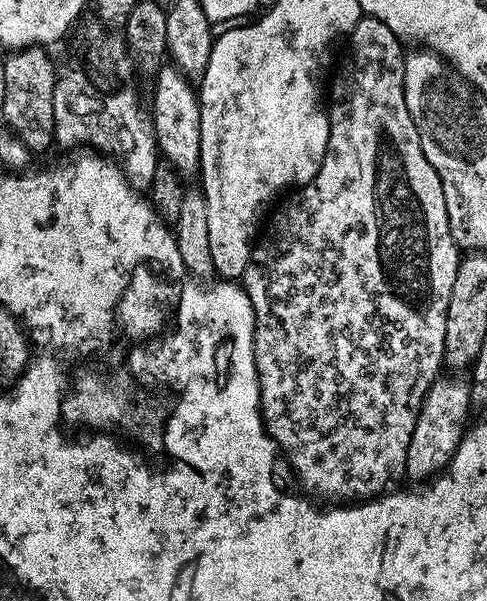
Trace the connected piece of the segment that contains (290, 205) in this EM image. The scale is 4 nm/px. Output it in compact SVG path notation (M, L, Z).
M364 16L351 34L347 35L346 42L349 42L348 55L332 82L332 106L330 102L327 107L330 136L322 168L318 168L312 182L293 189L275 207L276 215L273 216L272 223L271 218L267 223L269 226L268 231L267 226L263 231L264 239L262 234L252 247L252 260L246 268L242 285L250 296L250 304L256 317L254 360L260 381L260 415L264 417L264 427L276 441L279 453L288 457L288 462L300 481L299 489L309 490L304 491L309 495L317 494L312 495L317 499L367 500L385 493L393 485L391 482L399 474L405 473L410 436L414 436L414 426L418 424L420 405L432 383L441 377L440 366L445 365L446 312L450 308L450 288L454 288L454 276L458 276L462 254L454 236L450 236L450 220L446 216L446 196L442 196L442 180L438 180L438 172L434 172L430 160L426 160L418 128L410 116L410 108L406 108L406 50L403 50L405 47L401 39L390 32L390 28L382 24L382 20Z

